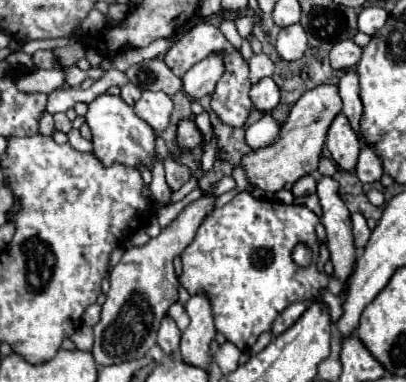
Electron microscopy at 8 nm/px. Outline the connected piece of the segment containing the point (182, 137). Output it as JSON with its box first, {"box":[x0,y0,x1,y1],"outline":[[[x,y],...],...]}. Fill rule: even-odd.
{"box":[177,119,203,149],"outline":[[[189,119],[181,121],[177,127],[177,141],[181,149],[195,149],[197,145],[203,145],[203,137],[197,129],[197,125]]]}

